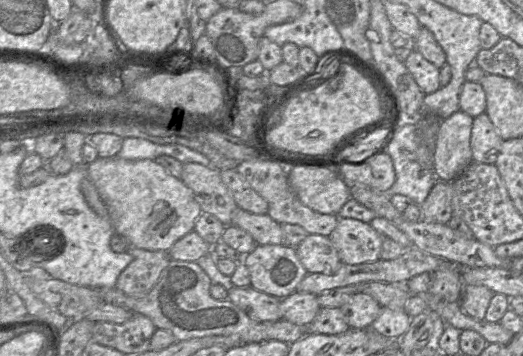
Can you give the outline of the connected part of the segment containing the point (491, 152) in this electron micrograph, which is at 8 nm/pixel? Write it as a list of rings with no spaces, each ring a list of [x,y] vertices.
[[[486,113],[474,117],[470,137],[474,162],[495,165],[502,141]]]

